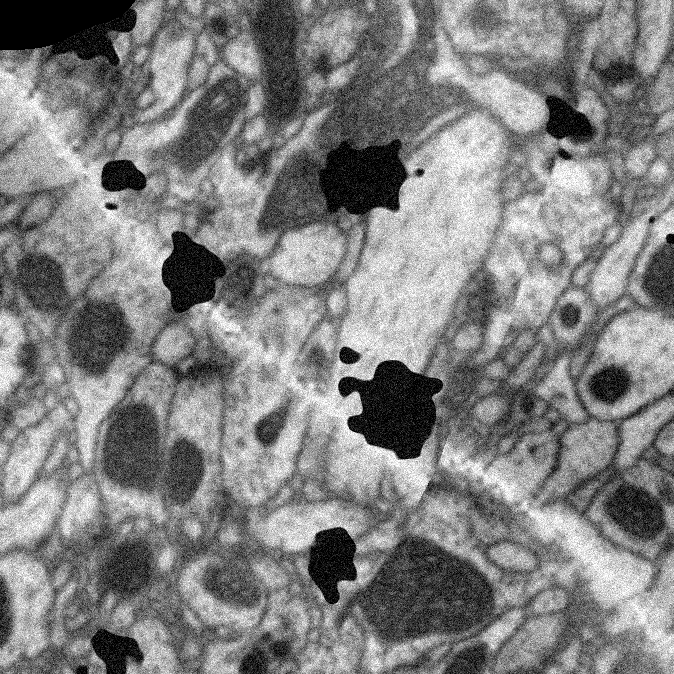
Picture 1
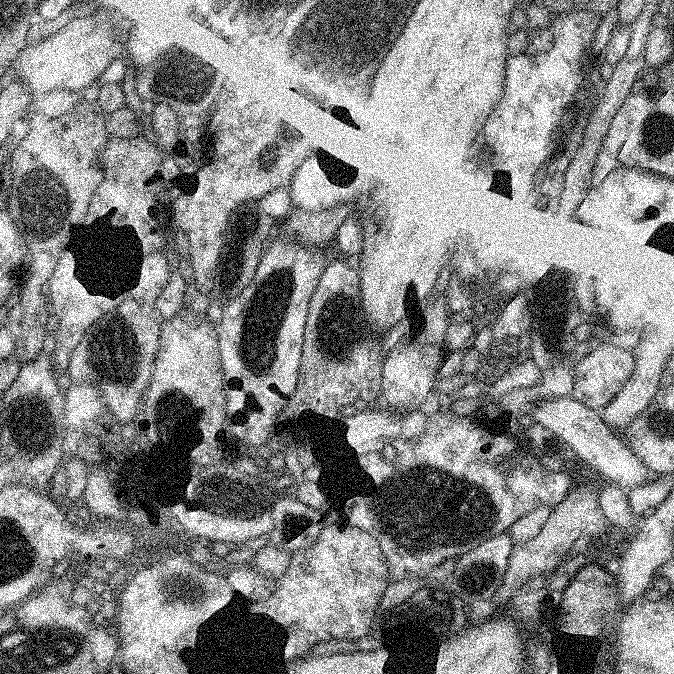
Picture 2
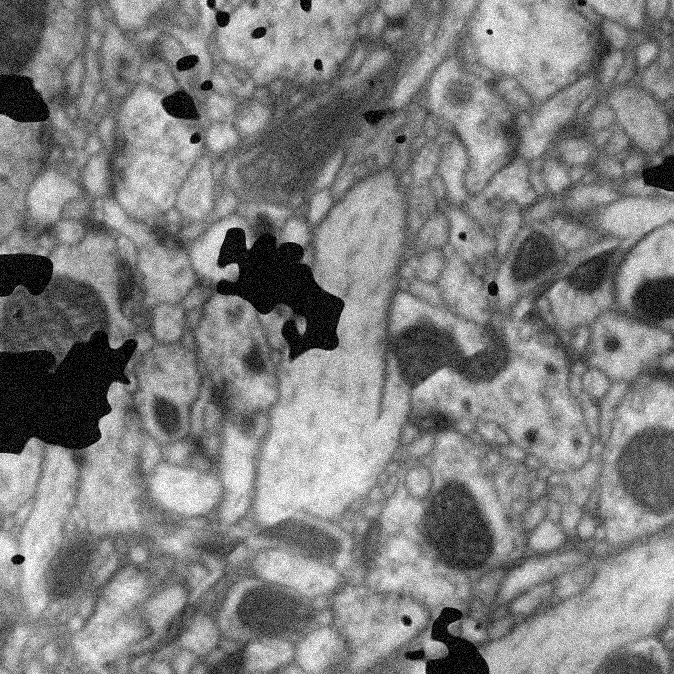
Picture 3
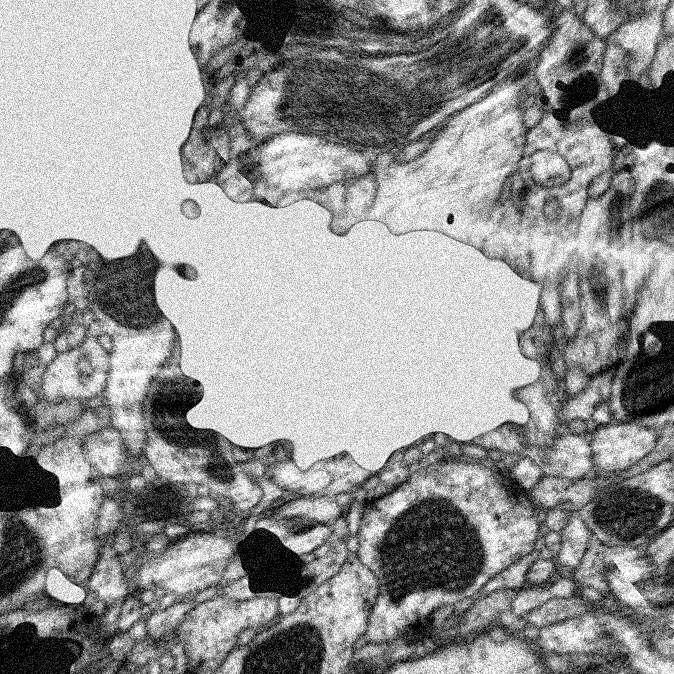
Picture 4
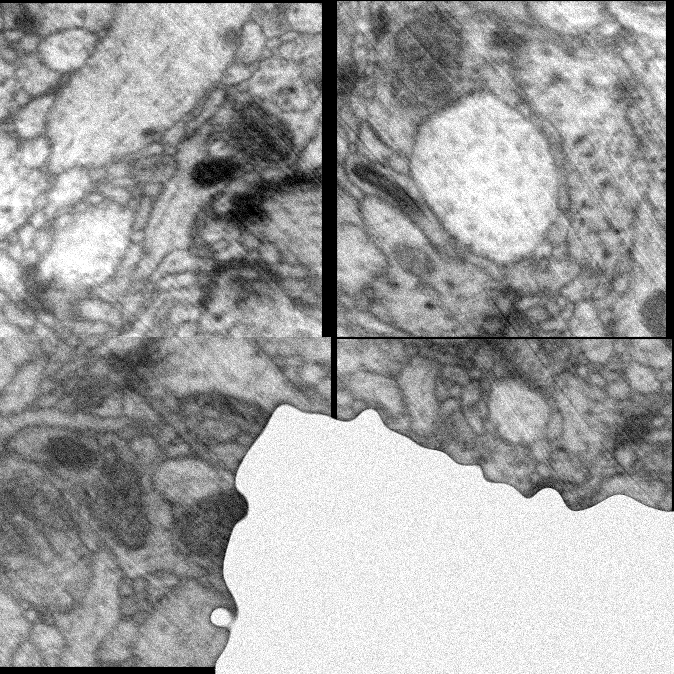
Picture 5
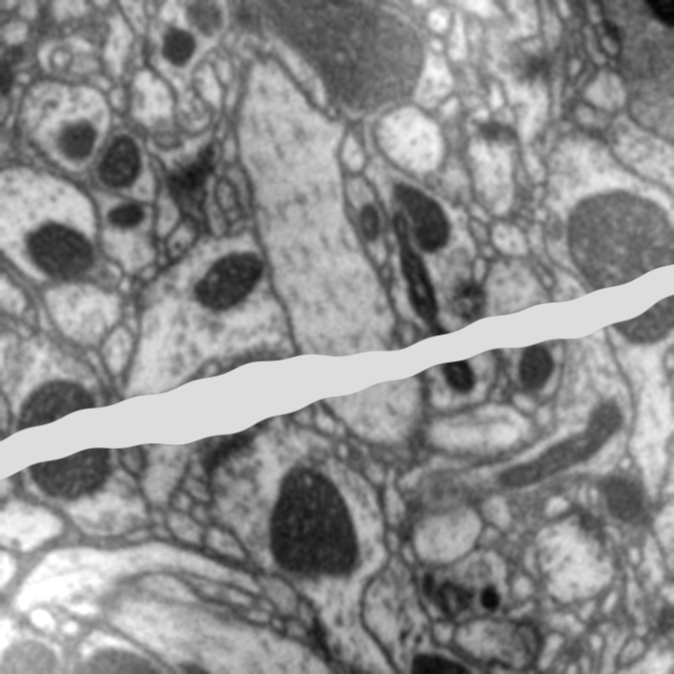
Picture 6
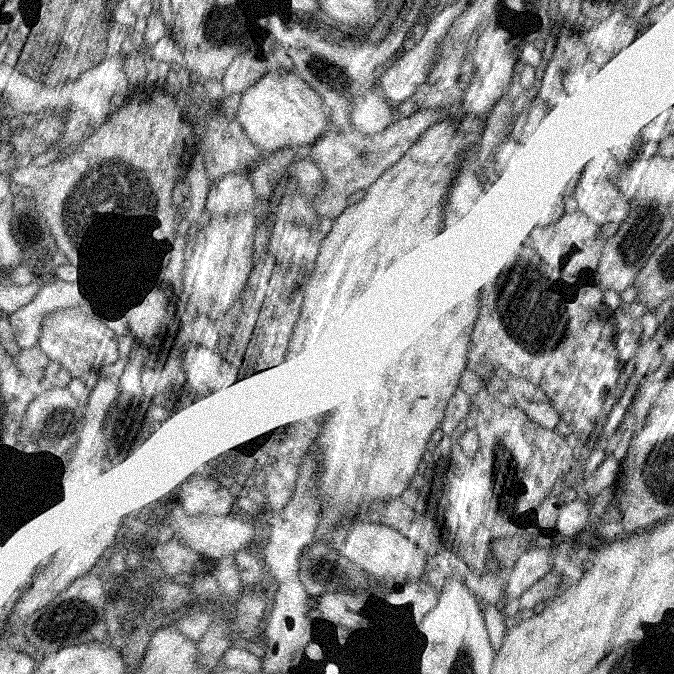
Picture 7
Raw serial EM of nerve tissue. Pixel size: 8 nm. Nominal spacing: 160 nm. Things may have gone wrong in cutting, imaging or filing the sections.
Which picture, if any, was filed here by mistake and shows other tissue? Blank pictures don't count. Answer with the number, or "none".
5

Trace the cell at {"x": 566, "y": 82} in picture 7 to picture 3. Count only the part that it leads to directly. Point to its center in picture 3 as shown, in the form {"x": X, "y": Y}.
{"x": 510, "y": 221}

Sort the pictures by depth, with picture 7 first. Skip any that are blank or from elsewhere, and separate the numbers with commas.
7, 3, 6, 4, 1, 2

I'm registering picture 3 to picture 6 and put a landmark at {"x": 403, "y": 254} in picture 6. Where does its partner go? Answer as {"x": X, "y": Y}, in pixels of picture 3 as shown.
{"x": 264, "y": 355}

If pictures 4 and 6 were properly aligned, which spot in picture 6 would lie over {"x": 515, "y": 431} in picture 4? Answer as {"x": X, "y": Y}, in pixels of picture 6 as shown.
{"x": 189, "y": 352}

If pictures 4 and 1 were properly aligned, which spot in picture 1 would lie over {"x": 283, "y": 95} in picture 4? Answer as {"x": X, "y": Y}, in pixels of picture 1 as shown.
{"x": 273, "y": 186}

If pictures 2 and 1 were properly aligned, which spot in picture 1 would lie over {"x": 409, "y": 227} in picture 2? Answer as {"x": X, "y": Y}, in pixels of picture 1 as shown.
{"x": 400, "y": 310}

